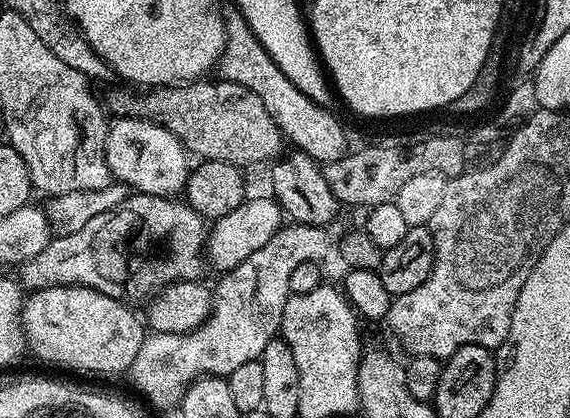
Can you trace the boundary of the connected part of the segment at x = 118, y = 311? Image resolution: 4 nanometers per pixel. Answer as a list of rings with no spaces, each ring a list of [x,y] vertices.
[[[48,287],[32,292],[21,308],[21,325],[25,328],[28,350],[34,351],[43,362],[66,367],[69,371],[90,371],[93,375],[121,375],[125,371],[126,374],[147,334],[138,312],[136,315],[129,307],[132,306],[90,287]]]

